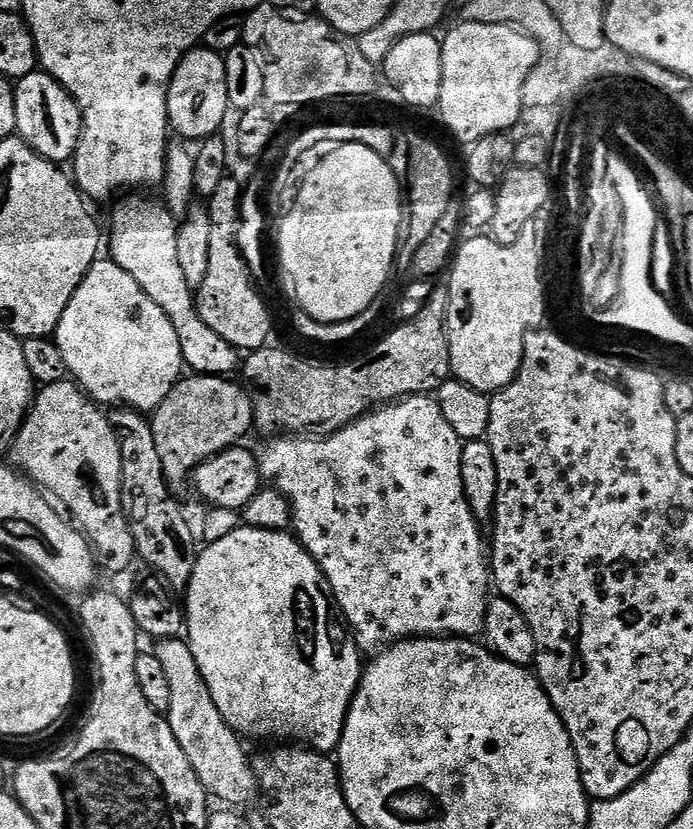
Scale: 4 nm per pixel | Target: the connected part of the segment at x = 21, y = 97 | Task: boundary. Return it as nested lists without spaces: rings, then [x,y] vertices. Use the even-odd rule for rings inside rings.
[[[43,70],[26,74],[26,78],[15,81],[14,87],[16,135],[42,158],[53,160],[58,165],[71,161],[78,150],[84,129],[78,102],[49,72]]]

